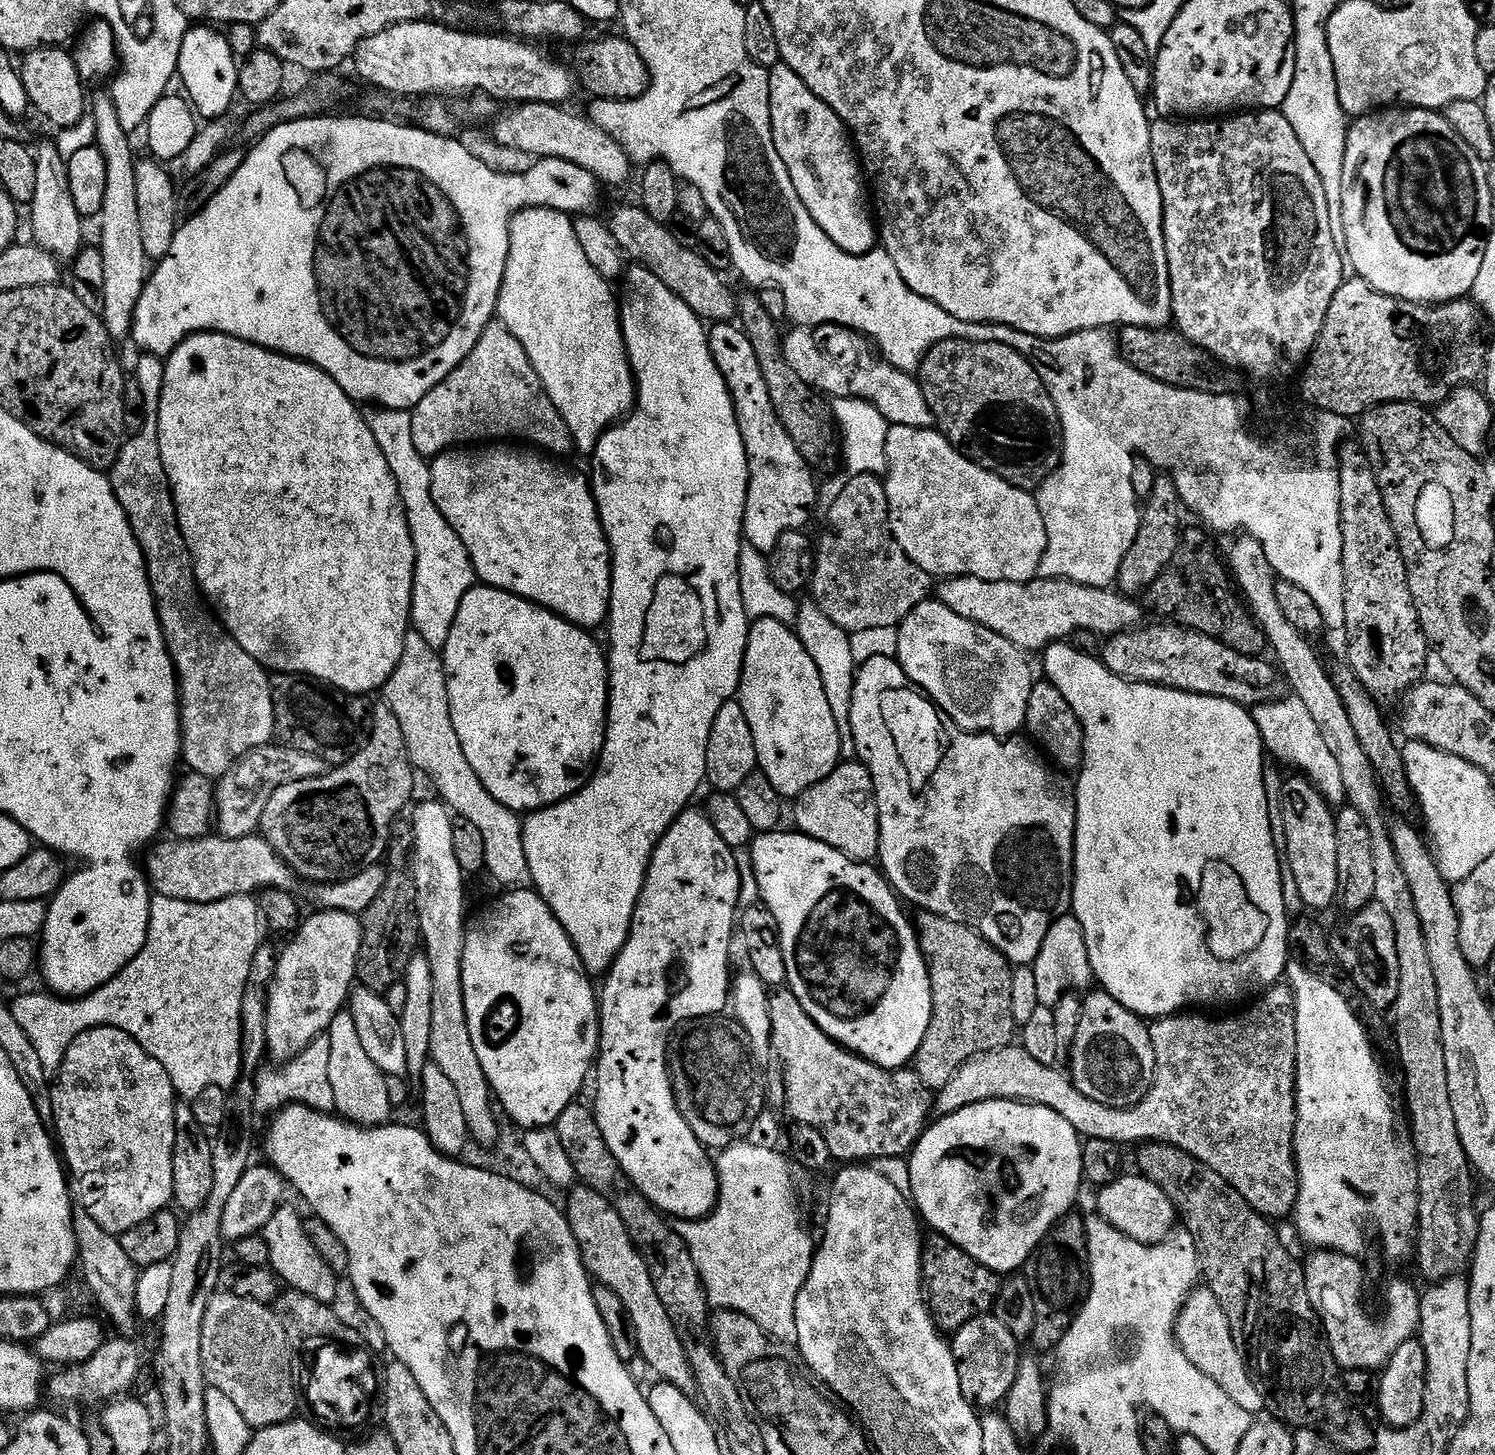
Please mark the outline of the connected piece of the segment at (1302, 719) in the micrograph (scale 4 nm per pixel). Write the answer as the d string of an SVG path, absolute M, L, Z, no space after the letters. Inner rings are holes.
M1295 698L1271 700L1268 704L1255 705L1252 712L1254 722L1264 740L1267 755L1281 765L1293 764L1297 773L1311 780L1319 792L1327 793L1328 768L1330 772L1330 757L1326 750L1326 741L1318 734L1318 725L1314 717L1306 711L1306 706Z

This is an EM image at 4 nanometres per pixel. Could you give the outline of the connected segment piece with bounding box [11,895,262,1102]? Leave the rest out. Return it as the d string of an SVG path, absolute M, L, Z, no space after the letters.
M153 895L150 914L148 937L142 950L113 980L88 996L65 998L44 990L29 996L17 995L11 1001L14 1018L26 1030L26 1038L30 1038L44 1071L49 1074L60 1071L66 1050L78 1034L86 1034L91 1028L117 1028L130 1034L150 1058L162 1062L162 1070L170 1074L170 1082L181 1101L198 1098L210 1086L235 1089L241 1083L244 1066L242 994L250 978L250 962L262 943L259 903L252 896L231 896L218 902L195 904Z

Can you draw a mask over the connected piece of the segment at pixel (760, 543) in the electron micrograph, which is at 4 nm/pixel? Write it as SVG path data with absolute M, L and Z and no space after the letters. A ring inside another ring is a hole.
M716 322L708 333L710 354L726 378L728 393L736 403L738 426L742 430L742 442L748 455L748 497L744 511L744 540L754 550L767 554L774 550L778 538L787 532L798 532L812 516L816 504L816 484L806 458L794 446L794 438L786 434L786 426L770 402L770 390L766 390L766 378L762 378L762 366L758 366L758 354L750 346L750 338L743 328L732 322Z

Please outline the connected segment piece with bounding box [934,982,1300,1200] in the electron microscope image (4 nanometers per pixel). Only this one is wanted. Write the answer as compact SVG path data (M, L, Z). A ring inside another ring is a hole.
M1281 982L1267 989L1259 999L1252 1003L1247 1005L1249 1008L1237 1020L1207 1020L1204 1016L1192 1016L1196 1014L1177 1014L1153 1019L1148 1024L1148 1033L1150 1034L1150 1042L1154 1046L1156 1077L1144 1101L1134 1105L1133 1108L1107 1108L1102 1106L1102 1102L1094 1102L1094 1098L1086 1098L1086 1094L1077 1090L1076 1085L1072 1083L1071 1075L1067 1071L1059 1072L1059 1067L1037 1062L1034 1058L1030 1058L1030 1054L1026 1054L1026 1050L1022 1046L1009 1046L993 1052L983 1052L981 1056L976 1056L963 1064L958 1070L958 1074L954 1074L954 1078L950 1078L950 1082L946 1082L946 1086L942 1086L935 1093L935 1111L940 1116L949 1116L966 1106L974 1106L978 1102L990 1102L991 1100L1020 1100L1024 1104L1046 1106L1050 1110L1054 1110L1054 1114L1062 1114L1062 1118L1066 1118L1066 1122L1070 1122L1070 1126L1074 1126L1076 1133L1084 1140L1105 1140L1121 1146L1127 1146L1127 1144L1139 1146L1149 1142L1153 1144L1172 1144L1176 1148L1186 1150L1186 1154L1190 1154L1198 1162L1210 1166L1210 1170L1214 1170L1214 1174L1222 1174L1222 1178L1226 1178L1226 1182L1234 1190L1238 1190L1238 1194L1242 1194L1242 1198L1247 1200L1257 1198L1256 1196L1288 1196L1288 1198L1294 1198L1300 1189L1300 1179L1296 1169L1296 1147L1294 1146L1294 1138L1296 1137L1296 1055L1298 1054L1296 999L1291 987L1287 983Z

